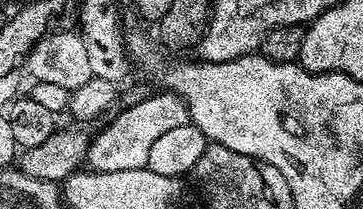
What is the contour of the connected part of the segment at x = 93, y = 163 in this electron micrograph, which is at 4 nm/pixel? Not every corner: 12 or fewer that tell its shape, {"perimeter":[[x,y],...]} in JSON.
{"perimeter":[[176,94],[146,95],[89,141],[94,172],[146,167],[189,120]]}

